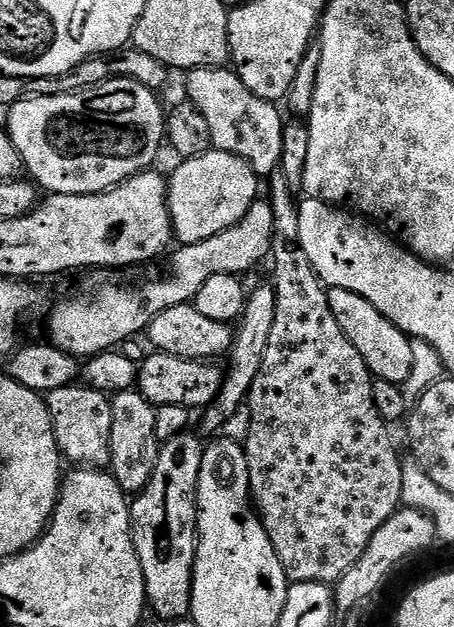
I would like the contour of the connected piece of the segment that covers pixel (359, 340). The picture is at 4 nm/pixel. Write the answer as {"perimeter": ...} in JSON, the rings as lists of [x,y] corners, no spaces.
{"perimeter":[[[337,287],[329,288],[327,292],[330,309],[333,310],[342,333],[346,334],[347,340],[362,354],[371,374],[376,379],[405,384],[409,380],[410,365],[413,364],[413,347],[409,336],[378,313],[364,297]]]}

